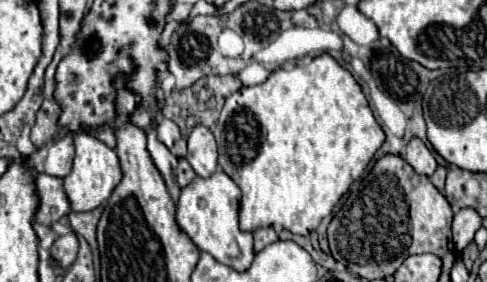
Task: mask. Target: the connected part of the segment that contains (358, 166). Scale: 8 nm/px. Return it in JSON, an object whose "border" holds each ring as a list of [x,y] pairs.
{"border":[[[327,53],[291,69],[279,67],[265,83],[235,91],[227,97],[213,135],[219,145],[219,167],[243,193],[239,225],[249,233],[273,225],[293,235],[309,235],[333,211],[351,183],[365,173],[373,155],[385,143],[385,133],[375,121],[361,85]]]}

